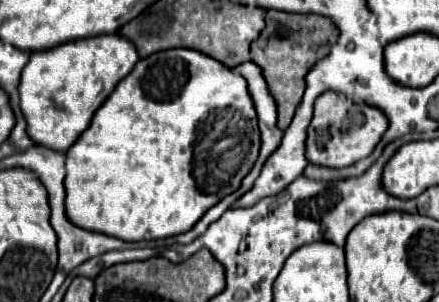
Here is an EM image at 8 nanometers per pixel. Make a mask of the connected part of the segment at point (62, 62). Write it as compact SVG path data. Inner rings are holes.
M114 32L96 38L66 42L52 50L32 52L20 78L20 108L28 122L30 138L52 150L68 150L88 128L96 108L112 94L116 84L140 60L130 38Z

